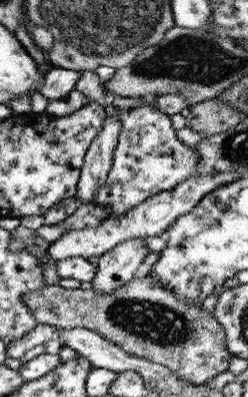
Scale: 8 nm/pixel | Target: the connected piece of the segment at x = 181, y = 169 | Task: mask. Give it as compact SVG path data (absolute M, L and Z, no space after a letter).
M154 105L139 106L138 108L129 110L122 118L122 129L118 135L118 145L114 149L113 163L107 176L107 181L99 187L95 192L94 203L98 205L110 205L110 218L128 214L133 207L145 201L153 195L160 194L176 187L186 179L192 177L192 173L196 173L200 163L200 156L196 152L195 147L188 147L182 141L178 140L177 132L174 130L174 124L170 120L170 116L165 115Z

